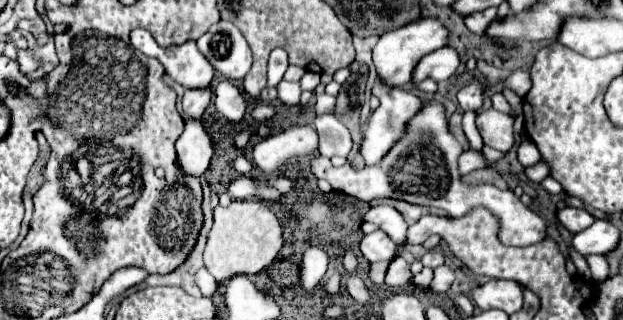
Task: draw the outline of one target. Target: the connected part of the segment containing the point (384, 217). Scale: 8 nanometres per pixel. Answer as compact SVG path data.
M386 204L372 206L372 208L366 212L364 220L376 224L380 230L384 230L384 232L397 243L400 255L409 264L416 261L416 258L406 250L406 245L402 243L406 237L406 228L408 228L408 224L404 222L404 218L402 218L402 214L400 214L398 210L394 210L392 206L386 206Z

